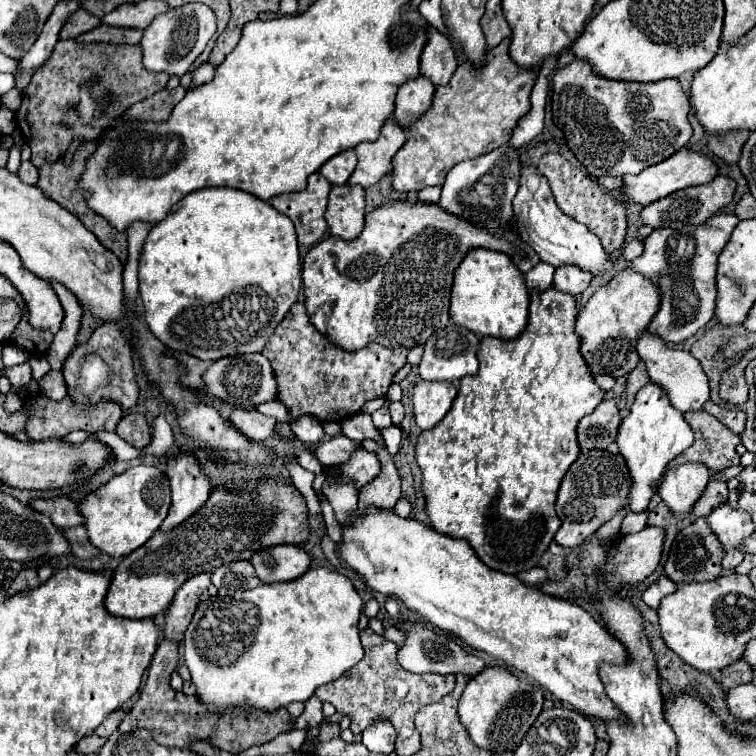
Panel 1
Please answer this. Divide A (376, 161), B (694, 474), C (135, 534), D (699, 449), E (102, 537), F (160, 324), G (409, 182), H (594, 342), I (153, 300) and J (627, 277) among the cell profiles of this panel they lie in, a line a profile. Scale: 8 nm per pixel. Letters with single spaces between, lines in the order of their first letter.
A
B
C E
D
F I
G
H J

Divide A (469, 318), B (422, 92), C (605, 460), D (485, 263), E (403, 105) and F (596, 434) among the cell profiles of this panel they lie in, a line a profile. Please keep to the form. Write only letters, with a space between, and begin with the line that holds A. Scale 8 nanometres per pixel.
A D
B E
C
F

